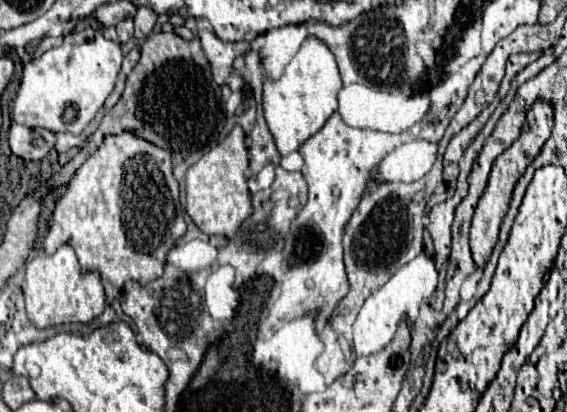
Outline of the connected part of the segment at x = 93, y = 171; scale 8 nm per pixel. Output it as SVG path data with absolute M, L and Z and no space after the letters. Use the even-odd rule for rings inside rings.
M121 133L105 137L103 145L73 175L65 195L57 201L43 247L51 255L63 243L73 245L81 267L85 271L97 269L101 273L107 301L111 301L119 297L125 281L139 281L147 285L161 277L167 253L183 237L183 233L185 219L179 205L179 183L171 173L171 153L151 145L133 133Z

